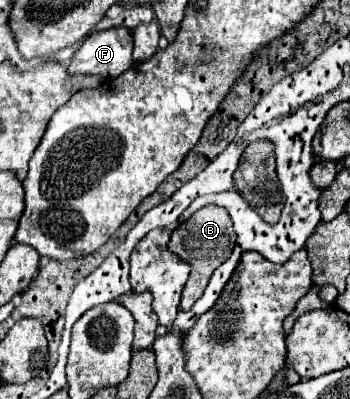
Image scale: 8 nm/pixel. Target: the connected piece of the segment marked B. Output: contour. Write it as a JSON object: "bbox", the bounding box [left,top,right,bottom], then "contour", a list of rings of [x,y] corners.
{"bbox":[167,205,235,311],"contour":[[[205,205],[199,211],[195,211],[187,221],[183,221],[173,233],[171,233],[171,241],[167,245],[171,249],[171,253],[175,253],[177,257],[183,257],[183,261],[189,263],[191,273],[189,273],[189,281],[183,289],[183,297],[181,297],[181,311],[189,311],[191,305],[203,295],[203,289],[207,287],[207,281],[211,277],[211,273],[231,255],[233,247],[235,247],[235,231],[233,231],[233,223],[227,215],[227,211],[219,205]]]}

